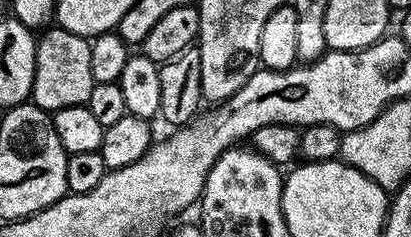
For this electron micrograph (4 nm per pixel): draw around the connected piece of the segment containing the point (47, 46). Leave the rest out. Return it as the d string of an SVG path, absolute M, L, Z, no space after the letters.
M60 27L46 28L37 37L35 83L31 94L32 104L38 105L50 115L59 112L63 107L84 105L88 102L91 87L94 84L91 75L90 38L80 37Z

